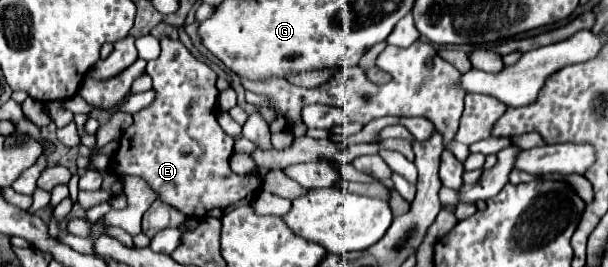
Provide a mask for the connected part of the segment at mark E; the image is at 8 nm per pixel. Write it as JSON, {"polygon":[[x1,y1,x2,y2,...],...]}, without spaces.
{"polygon":[[163,35,163,37,159,39,159,43,161,43,161,55,159,55,157,59,153,59,153,61,147,63,147,73,149,73,151,79,153,79,153,89,157,91,157,99,155,99,149,107,145,107,145,109,141,109,139,113,133,115,133,125,131,125,131,127,123,133,123,137,119,139,119,149,117,149,115,157,113,157,113,161,115,161,115,165,117,165,117,169,119,169,121,173,131,173,131,175,143,177,143,179,159,193,159,199,161,199,163,203,179,209,183,215,187,215,187,217,217,217,217,219,221,219,223,215,231,213,235,207,241,207,241,205,251,203,253,197,255,197,255,193,257,193,257,189,259,189,259,183,257,183,255,179,247,179,247,175,235,175,235,173,231,171,231,167,229,167,229,153,233,153,233,139,231,139,231,137,219,127,219,123,217,123,217,115,215,115,217,95,219,95,219,91,217,91,217,87,215,87,217,75,215,75,205,63,197,61,197,59,187,51,187,47,185,47,181,41,175,41,175,39,167,37,167,35]]}

